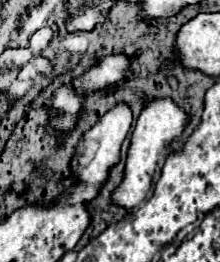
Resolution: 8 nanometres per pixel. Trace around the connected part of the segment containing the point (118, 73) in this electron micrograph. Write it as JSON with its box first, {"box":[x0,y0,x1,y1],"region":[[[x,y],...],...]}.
{"box":[70,53,128,89],"region":[[[120,53],[118,55],[102,57],[94,69],[90,69],[88,73],[84,73],[80,79],[74,79],[70,87],[88,85],[92,89],[94,87],[98,89],[98,87],[106,87],[106,85],[116,85],[116,83],[120,83],[122,79],[128,77],[126,65],[128,65],[128,61]]]}

